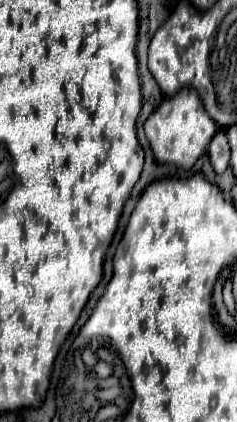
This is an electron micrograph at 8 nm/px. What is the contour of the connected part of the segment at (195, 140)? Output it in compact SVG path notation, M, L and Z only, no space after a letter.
M183 87L177 95L165 99L155 113L145 121L145 135L153 149L153 155L159 163L173 163L183 169L191 169L195 161L207 153L207 145L211 137L217 133L217 123L209 119L197 91L193 87Z

